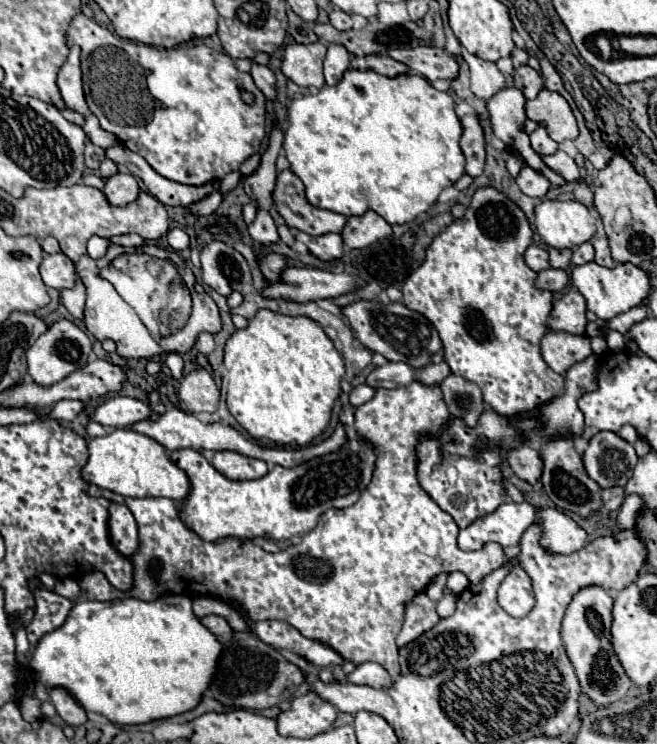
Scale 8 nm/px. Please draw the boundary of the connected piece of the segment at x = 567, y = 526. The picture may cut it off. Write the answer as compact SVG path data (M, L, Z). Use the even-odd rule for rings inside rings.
M536 507L536 523L542 525L540 545L550 555L570 555L586 545L584 529L558 509Z

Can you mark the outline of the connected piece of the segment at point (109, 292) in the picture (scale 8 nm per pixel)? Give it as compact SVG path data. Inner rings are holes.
M111 244L106 257L92 261L88 255L84 255L76 263L76 271L78 271L78 275L86 287L86 329L98 341L104 341L104 339L116 341L116 353L124 359L150 359L154 355L160 355L158 353L158 341L152 339L152 335L148 333L148 329L144 327L142 321L136 321L136 313L128 307L128 303L124 299L120 299L120 295L116 293L112 283L100 277L100 267L106 267L108 261L114 260L121 253L121 246Z

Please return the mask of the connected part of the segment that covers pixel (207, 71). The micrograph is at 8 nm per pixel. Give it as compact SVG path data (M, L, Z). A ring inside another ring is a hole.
M76 15L72 19L66 39L68 46L80 45L82 49L84 93L88 107L100 119L102 129L114 133L124 147L142 155L162 177L184 185L206 185L220 181L226 173L238 171L250 155L260 151L266 133L266 97L254 85L250 73L236 69L230 55L214 51L208 45L158 49L144 43L124 41L86 15ZM242 89L254 93L254 105L242 101Z

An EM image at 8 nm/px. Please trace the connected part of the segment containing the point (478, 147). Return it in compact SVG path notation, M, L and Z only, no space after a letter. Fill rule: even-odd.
M460 113L458 115L462 123L462 139L460 139L460 149L466 157L464 173L470 177L478 177L484 171L484 137L482 137L482 127L478 123L476 113Z

